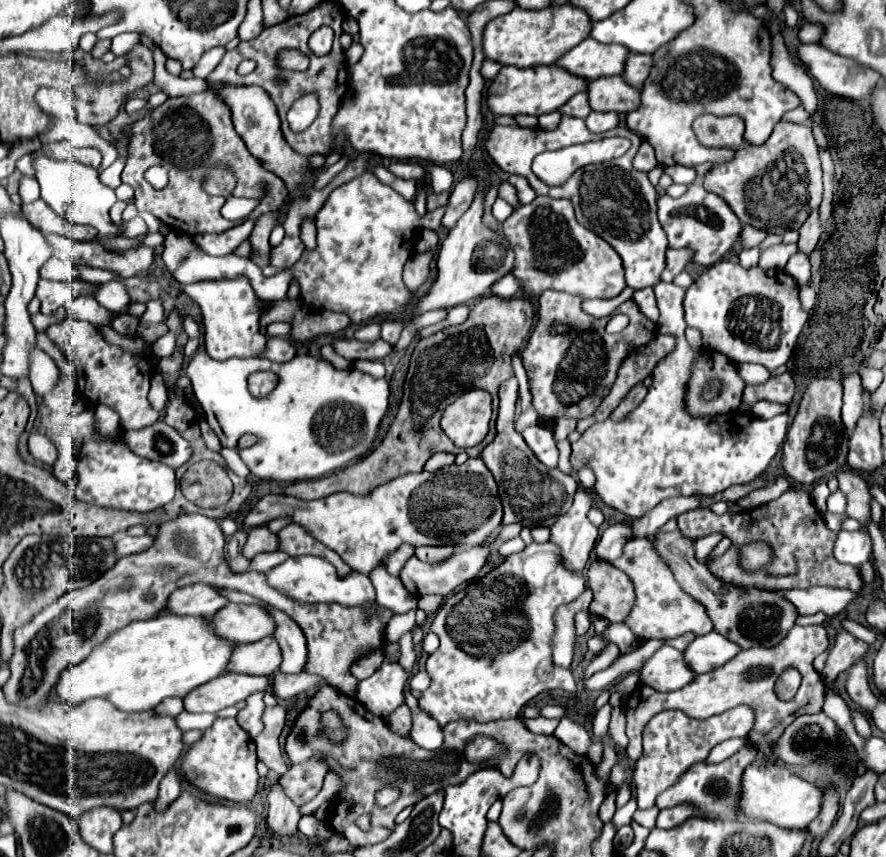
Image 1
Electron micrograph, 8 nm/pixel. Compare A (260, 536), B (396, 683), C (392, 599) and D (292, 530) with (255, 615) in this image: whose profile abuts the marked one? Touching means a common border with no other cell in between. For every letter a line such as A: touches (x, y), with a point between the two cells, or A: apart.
A: apart
B: apart
C: apart
D: apart

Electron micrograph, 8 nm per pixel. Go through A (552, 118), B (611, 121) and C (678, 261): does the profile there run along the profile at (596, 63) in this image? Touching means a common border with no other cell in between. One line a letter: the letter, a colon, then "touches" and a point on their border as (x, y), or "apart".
A: apart
B: apart
C: apart

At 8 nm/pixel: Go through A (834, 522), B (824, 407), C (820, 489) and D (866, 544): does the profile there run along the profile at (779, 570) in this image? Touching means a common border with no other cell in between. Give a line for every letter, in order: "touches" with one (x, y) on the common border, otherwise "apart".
A: touches (828, 527)
B: touches (800, 484)
C: touches (814, 503)
D: touches (837, 559)

